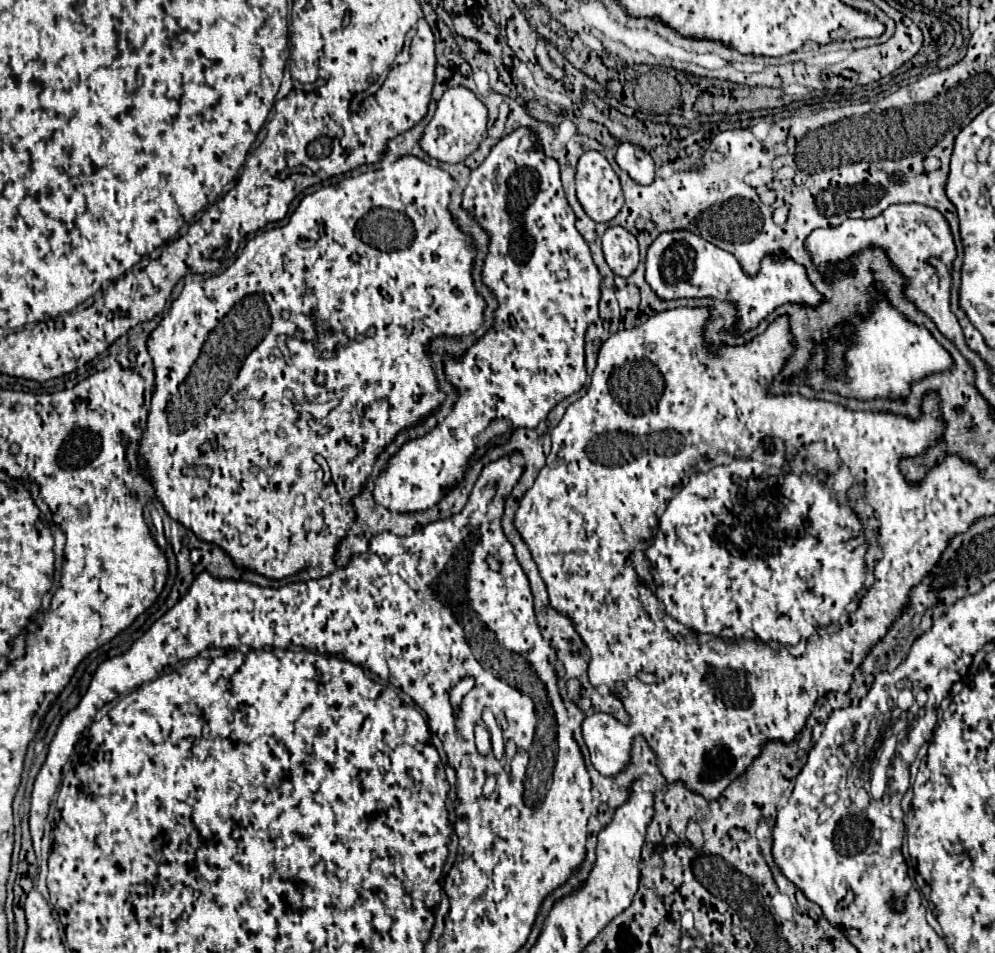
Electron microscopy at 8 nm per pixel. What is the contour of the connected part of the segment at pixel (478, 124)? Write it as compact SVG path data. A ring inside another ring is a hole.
M464 86L450 88L440 98L434 116L428 122L428 126L420 138L420 148L430 158L436 158L436 160L448 162L448 164L456 164L478 148L482 134L486 132L486 120L488 120L488 112L486 112L484 104L468 88L464 88Z

